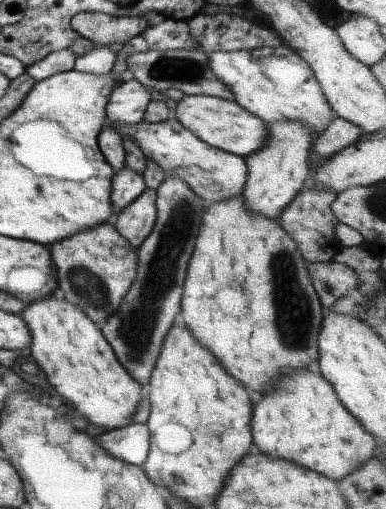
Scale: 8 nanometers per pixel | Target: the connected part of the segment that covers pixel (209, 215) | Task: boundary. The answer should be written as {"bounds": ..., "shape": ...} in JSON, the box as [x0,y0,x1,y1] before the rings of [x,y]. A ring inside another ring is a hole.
{"bounds":[180,195,325,397],"shape":[[[241,195],[212,201],[205,206],[194,247],[183,283],[180,315],[191,336],[215,357],[228,375],[237,379],[255,397],[258,396],[256,393],[265,393],[272,377],[282,377],[290,369],[302,369],[317,361],[317,337],[325,310],[307,277],[306,261],[276,219],[245,209]],[[223,287],[233,287],[250,297],[244,315],[232,319],[218,311],[214,295]]]}

